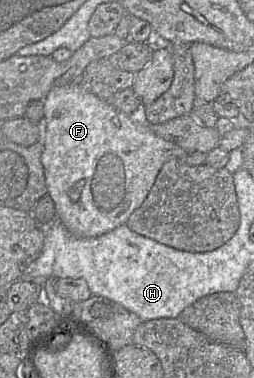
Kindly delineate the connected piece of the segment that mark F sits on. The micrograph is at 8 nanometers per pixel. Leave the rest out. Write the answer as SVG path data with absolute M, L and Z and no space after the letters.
M79 84L52 88L44 99L44 151L41 161L48 194L58 213L58 220L73 235L83 238L101 236L125 225L130 215L147 198L155 179L168 160L184 159L187 151L157 136L141 117L130 116L99 99Z

